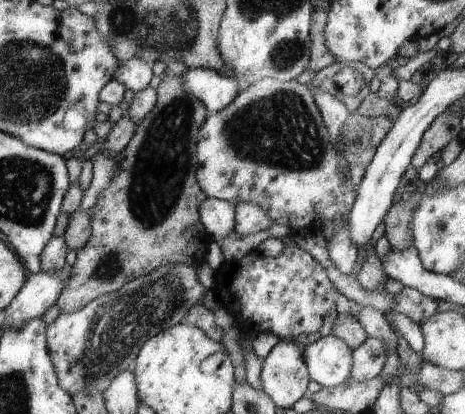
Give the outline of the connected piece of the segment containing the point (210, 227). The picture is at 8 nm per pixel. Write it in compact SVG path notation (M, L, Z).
M207 197L200 203L200 222L212 241L219 244L234 231L235 208L234 203L217 198Z

